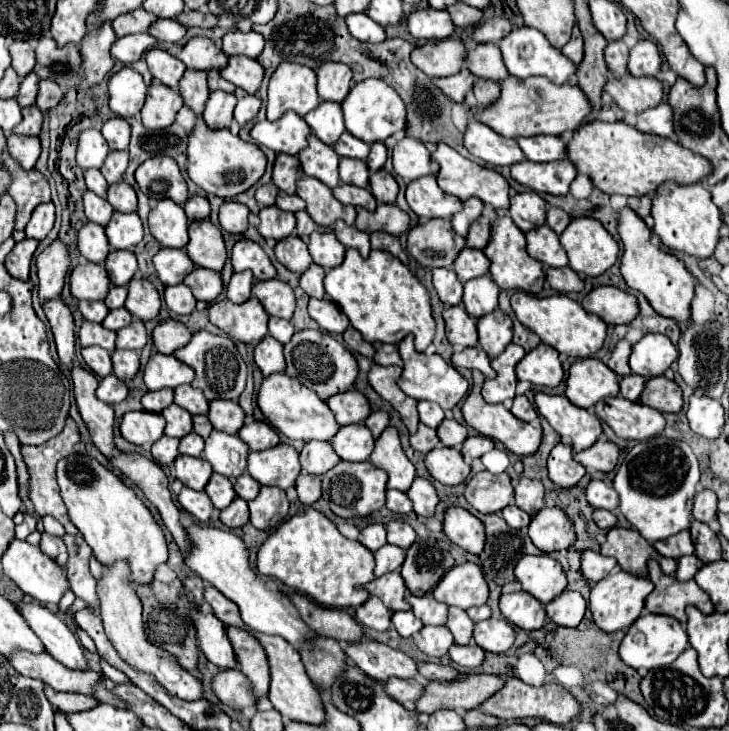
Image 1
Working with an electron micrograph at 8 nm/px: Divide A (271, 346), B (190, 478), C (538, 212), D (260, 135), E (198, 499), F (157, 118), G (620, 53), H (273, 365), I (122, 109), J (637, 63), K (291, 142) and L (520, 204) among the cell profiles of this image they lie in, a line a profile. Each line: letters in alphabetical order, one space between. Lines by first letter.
A H
B
C L
D K
E
F
G
I
J

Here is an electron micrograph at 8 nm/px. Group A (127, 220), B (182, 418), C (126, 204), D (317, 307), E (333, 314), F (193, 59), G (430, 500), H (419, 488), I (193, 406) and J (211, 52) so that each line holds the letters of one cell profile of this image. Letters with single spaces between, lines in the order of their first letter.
A
B
C
D E
F J
G H
I

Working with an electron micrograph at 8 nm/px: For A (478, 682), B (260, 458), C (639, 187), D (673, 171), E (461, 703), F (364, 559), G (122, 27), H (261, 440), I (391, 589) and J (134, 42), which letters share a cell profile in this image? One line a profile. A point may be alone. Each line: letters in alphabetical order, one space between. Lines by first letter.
A E
B
C D
F
G
H
I
J

